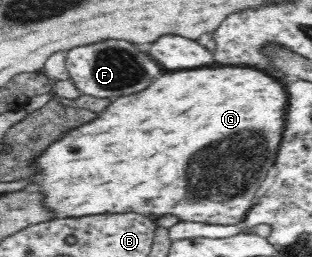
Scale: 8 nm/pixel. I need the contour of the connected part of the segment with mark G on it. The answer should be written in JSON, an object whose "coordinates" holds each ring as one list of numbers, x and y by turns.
{"coordinates":[[221,66,221,68,195,68,164,73,149,85,147,90,138,94,131,94,117,98,95,117,95,120,81,124,63,132,57,140,31,160,33,174,27,179,33,181,34,190,41,193,41,205,47,211,53,211,57,218,81,218,89,215,123,214,134,212,146,217,158,218,173,215,179,221,196,222,233,226,246,218,248,212,255,206,255,192,259,190,261,182,267,178,267,172,274,165,277,151,281,144,283,128,285,126,285,112,287,112,287,92,279,79,271,78,253,68,235,68,235,66]]}

